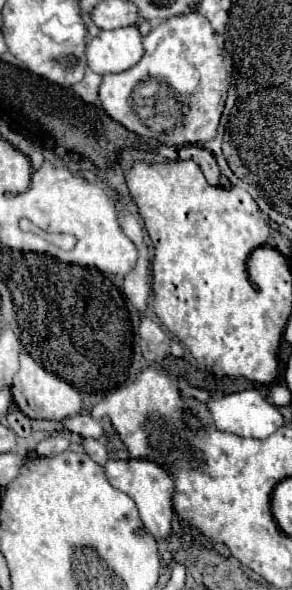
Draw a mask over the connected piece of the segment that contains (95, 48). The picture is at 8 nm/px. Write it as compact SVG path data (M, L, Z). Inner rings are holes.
M135 25L101 31L87 47L87 65L99 75L121 73L143 57L141 33Z

